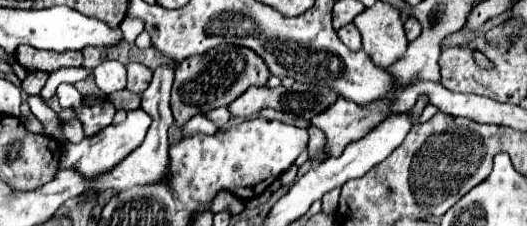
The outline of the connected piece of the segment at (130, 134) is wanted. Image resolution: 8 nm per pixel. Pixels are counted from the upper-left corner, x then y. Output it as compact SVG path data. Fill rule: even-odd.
M141 108L139 110L131 110L131 112L127 112L127 118L123 122L109 124L97 136L85 138L79 144L67 144L65 152L63 152L61 160L59 160L59 168L75 168L75 170L83 172L85 176L99 176L99 172L111 170L129 152L139 148L143 144L143 140L145 140L145 134L147 134L149 126L151 126L151 116L145 110L141 110Z

